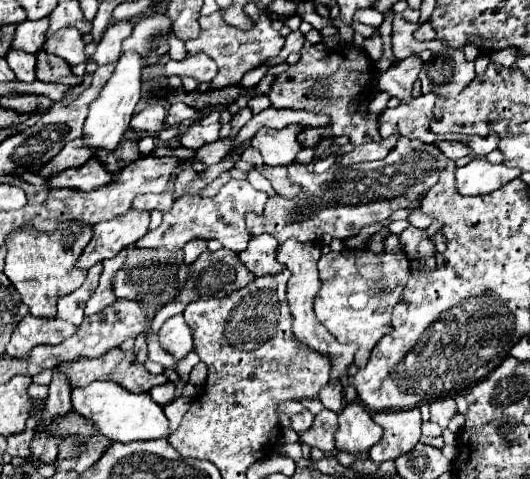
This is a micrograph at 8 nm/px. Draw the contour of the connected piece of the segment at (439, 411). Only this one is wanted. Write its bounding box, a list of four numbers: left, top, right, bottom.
[431,398,455,428]

